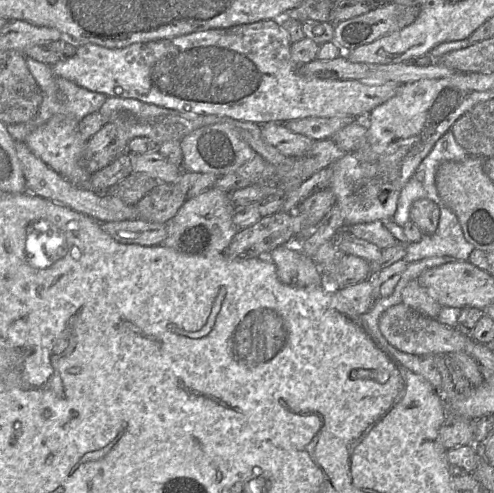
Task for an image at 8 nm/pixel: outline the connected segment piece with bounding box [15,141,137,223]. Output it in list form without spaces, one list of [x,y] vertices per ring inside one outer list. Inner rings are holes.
[[[15,141],[15,149],[21,163],[28,192],[66,206],[99,223],[131,220],[137,217],[135,205],[126,204],[121,199],[107,195],[106,193],[95,193],[90,189],[78,188],[72,185],[37,158],[25,143]]]

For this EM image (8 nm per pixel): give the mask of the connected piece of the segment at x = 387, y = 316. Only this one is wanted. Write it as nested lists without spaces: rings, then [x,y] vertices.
[[[399,303],[387,309],[380,317],[379,327],[381,333],[397,350],[413,355],[433,355],[465,352],[470,355],[470,345],[474,344],[472,338],[463,335],[456,328],[448,327],[421,315],[409,306]]]

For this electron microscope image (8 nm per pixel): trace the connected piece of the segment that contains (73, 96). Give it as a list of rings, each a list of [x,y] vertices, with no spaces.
[[[57,78],[57,86],[55,95],[43,94],[37,115],[27,122],[32,123],[33,130],[46,123],[56,113],[76,115],[77,120],[81,121],[86,115],[99,112],[108,98],[105,94],[89,91],[62,78]]]

